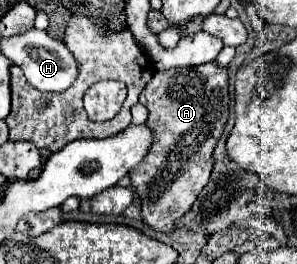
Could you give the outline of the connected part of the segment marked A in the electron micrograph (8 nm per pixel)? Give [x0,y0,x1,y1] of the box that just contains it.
[130,62,230,232]

